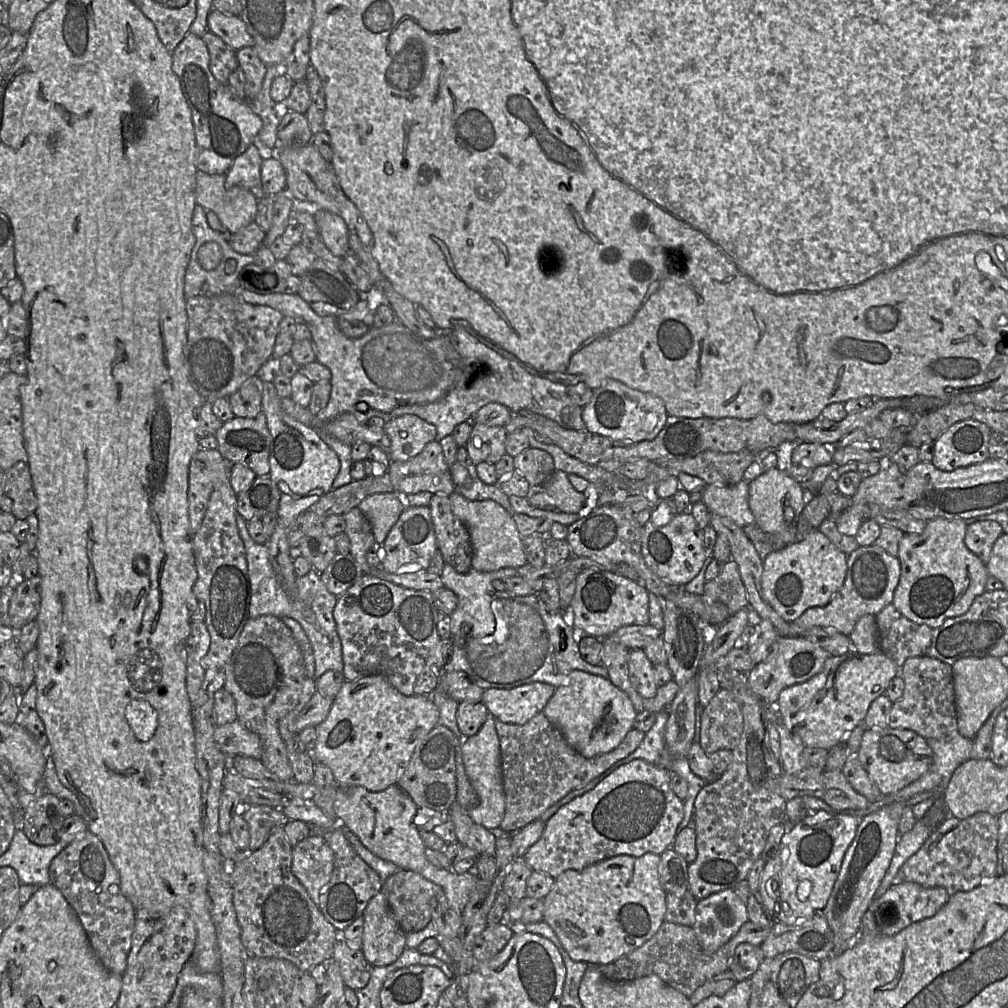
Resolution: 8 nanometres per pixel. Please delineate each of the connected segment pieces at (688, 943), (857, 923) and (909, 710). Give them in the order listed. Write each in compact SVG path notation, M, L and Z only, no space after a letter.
M664 920L658 931L643 945L614 962L598 965L598 968L605 978L612 981L632 981L644 976L657 975L668 986L689 998L707 980L728 970L729 961L741 943L759 946L768 937L770 929L770 927L762 927L748 920L717 951L706 953L691 926Z
M894 802L873 812L859 822L855 837L845 852L841 869L823 913L834 935L833 955L851 947L860 936L864 913L876 897L876 891L886 874L899 838L899 822L905 807Z
M927 655L908 658L899 668L904 681L902 696L888 716L888 727L909 729L924 739L951 739L958 732L953 674L949 664Z

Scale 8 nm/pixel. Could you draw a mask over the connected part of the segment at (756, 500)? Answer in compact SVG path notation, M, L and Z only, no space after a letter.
M782 458L782 468L772 468L763 472L760 476L749 482L749 507L755 518L755 525L766 534L774 535L783 531L788 523L785 520L785 510L790 507L793 509L795 516L799 516L805 506L807 491L800 483L794 480L787 472L784 471Z

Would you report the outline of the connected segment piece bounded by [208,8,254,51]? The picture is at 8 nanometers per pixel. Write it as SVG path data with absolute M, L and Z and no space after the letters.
M213 8L208 15L208 30L219 36L234 51L254 45L245 22L237 15Z

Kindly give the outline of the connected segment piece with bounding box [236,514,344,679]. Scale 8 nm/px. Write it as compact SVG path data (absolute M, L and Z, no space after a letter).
M237 515L236 522L246 551L251 590L250 618L271 614L279 618L290 617L295 619L305 630L314 650L314 678L320 678L328 670L343 672L342 645L333 616L338 597L328 591L321 581L320 573L315 569L312 569L302 577L297 576L295 587L293 590L287 591L280 584L277 574L272 567L267 545L259 544L252 539L247 527L248 521L241 515Z

